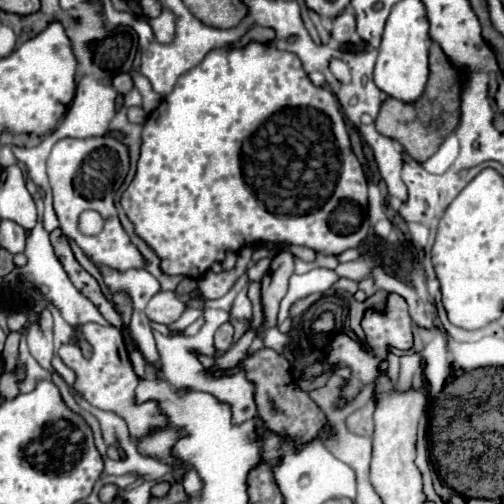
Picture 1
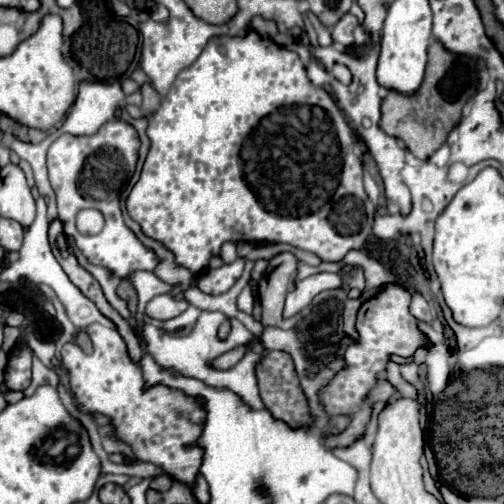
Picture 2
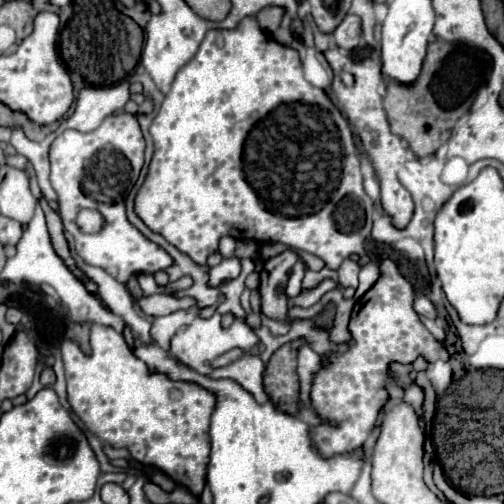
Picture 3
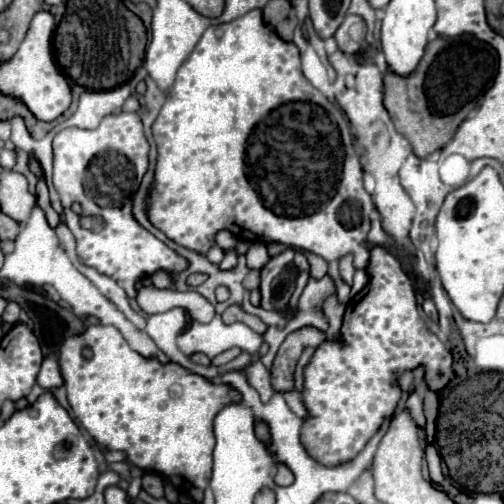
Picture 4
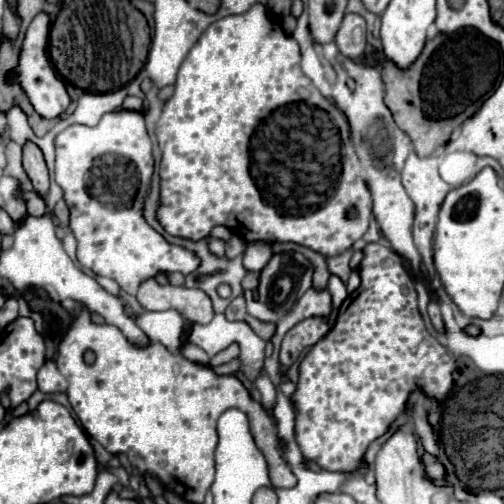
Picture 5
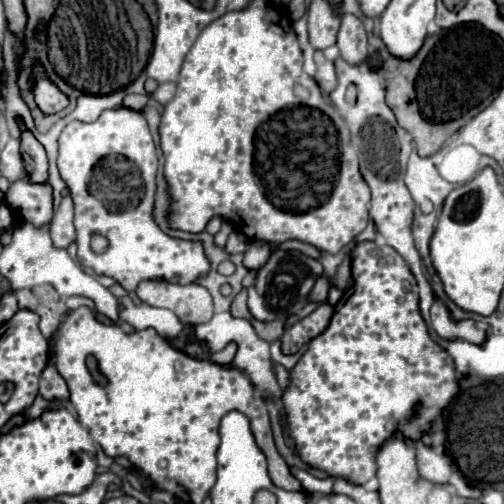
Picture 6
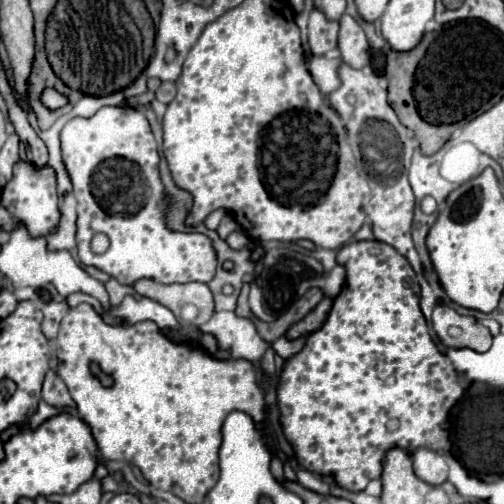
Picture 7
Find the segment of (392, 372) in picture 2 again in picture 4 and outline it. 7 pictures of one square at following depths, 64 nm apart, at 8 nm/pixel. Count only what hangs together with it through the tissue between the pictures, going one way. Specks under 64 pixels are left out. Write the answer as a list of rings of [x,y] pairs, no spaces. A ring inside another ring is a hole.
[[[413,391],[410,393],[406,401],[406,407],[409,409],[416,425],[424,428],[426,425],[426,418],[423,412],[422,400],[418,396],[417,392]]]

